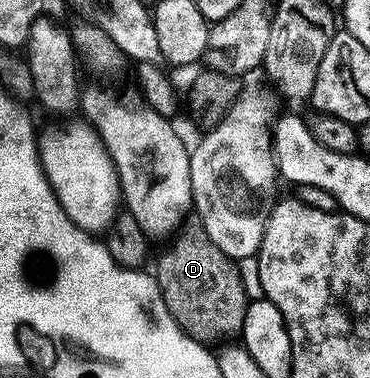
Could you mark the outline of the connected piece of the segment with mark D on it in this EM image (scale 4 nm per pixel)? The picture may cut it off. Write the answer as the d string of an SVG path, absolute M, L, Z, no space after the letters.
M195 215L181 221L175 236L165 253L158 255L155 276L167 311L177 320L178 329L202 343L209 343L215 333L225 337L240 334L250 298L245 297L238 262L211 243L211 235L207 235Z

